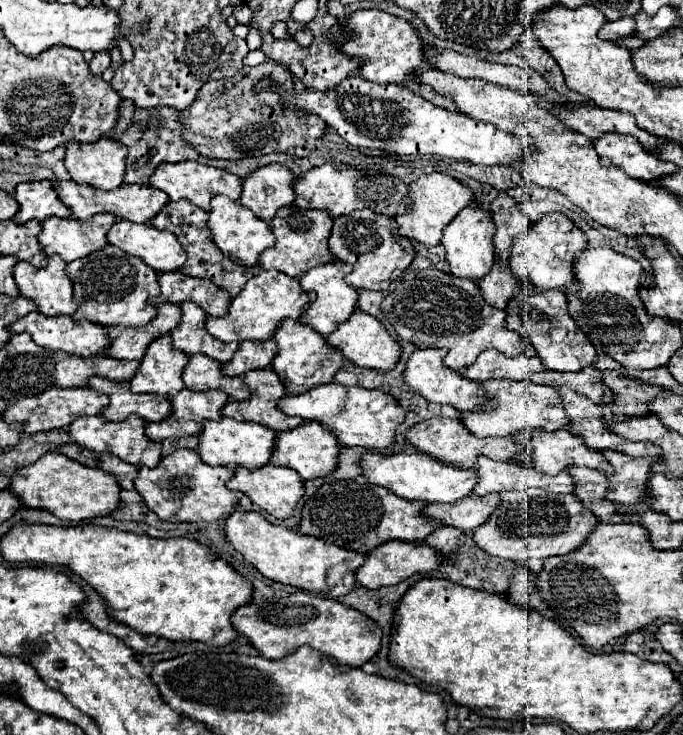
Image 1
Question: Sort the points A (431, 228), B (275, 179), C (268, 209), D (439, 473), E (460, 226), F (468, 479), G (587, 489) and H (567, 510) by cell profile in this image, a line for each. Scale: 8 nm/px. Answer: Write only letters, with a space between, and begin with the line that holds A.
A
B C
D F
E
G
H

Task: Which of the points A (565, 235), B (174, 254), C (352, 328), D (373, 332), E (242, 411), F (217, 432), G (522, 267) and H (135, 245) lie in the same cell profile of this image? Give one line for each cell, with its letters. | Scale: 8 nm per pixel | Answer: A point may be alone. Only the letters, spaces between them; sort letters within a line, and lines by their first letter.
A G
B H
C D
E
F

